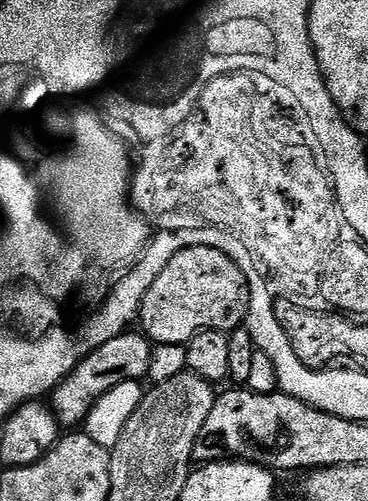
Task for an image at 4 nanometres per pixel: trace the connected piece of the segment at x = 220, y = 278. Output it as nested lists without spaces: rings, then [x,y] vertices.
[[[195,245],[178,251],[170,263],[154,279],[150,291],[140,308],[139,324],[143,332],[157,346],[180,345],[188,342],[207,329],[231,331],[239,329],[248,320],[250,299],[254,289],[248,286],[249,274],[223,248],[215,245]]]

